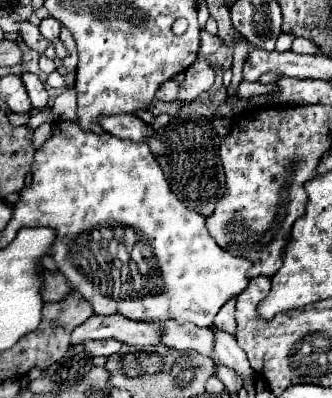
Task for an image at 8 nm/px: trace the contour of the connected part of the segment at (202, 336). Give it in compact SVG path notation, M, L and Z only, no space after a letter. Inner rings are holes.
M157 322L163 328L163 344L175 350L197 350L199 354L213 352L215 332L213 328L199 328L195 324Z

